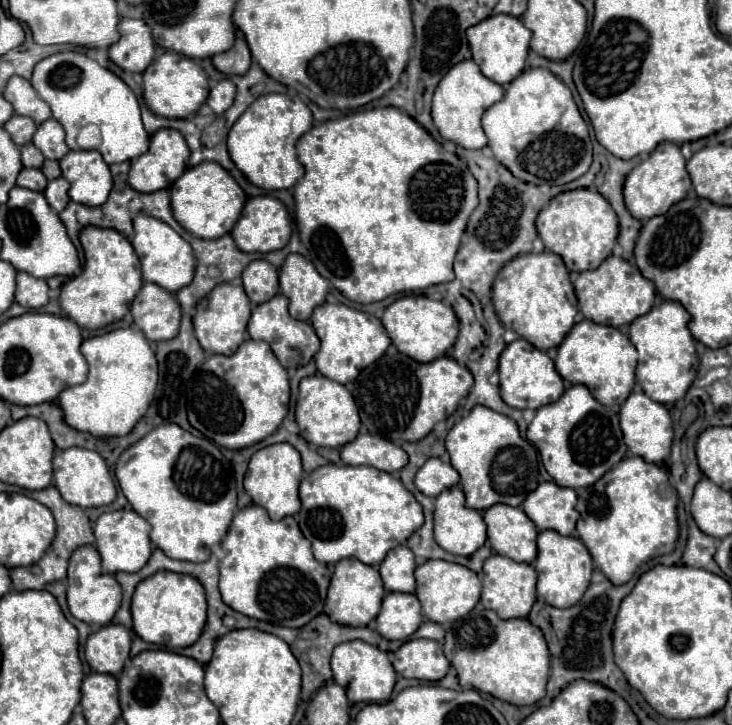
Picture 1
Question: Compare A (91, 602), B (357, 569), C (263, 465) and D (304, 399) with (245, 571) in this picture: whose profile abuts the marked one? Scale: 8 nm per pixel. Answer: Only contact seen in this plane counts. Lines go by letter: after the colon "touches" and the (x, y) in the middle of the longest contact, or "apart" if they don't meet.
A: apart
B: touches (327, 589)
C: touches (269, 514)
D: apart

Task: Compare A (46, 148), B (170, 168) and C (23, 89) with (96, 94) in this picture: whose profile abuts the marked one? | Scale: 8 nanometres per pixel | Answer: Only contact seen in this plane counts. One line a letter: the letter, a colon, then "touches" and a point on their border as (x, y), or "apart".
A: touches (64, 131)
B: touches (143, 152)
C: touches (41, 98)

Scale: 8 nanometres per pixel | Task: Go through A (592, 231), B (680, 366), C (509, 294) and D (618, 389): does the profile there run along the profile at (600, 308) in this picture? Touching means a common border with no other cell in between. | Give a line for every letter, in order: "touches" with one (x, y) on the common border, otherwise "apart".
A: touches (596, 267)
B: touches (642, 314)
C: touches (575, 295)
D: touches (604, 324)

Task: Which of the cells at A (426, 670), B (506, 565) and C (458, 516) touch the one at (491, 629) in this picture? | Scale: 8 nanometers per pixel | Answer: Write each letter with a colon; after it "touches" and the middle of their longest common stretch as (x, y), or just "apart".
A: touches (446, 655)
B: touches (498, 615)
C: apart

